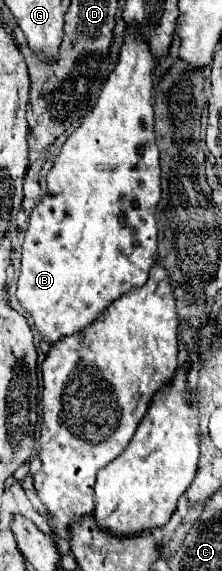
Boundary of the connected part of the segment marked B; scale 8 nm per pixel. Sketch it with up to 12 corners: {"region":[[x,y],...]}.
{"region":[[133,26],[33,208],[47,344],[157,262],[153,58]]}

